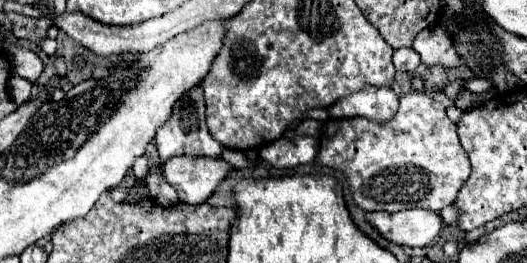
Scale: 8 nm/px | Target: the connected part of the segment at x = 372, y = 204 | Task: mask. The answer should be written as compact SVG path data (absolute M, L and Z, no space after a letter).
M424 92L400 94L400 106L392 122L378 124L368 122L368 118L328 118L320 128L320 148L316 164L338 170L346 176L352 198L362 210L382 210L382 212L400 212L406 208L424 208L440 212L456 200L460 186L470 176L470 160L464 154L464 148L458 142L456 124L446 116L446 108L430 98Z

